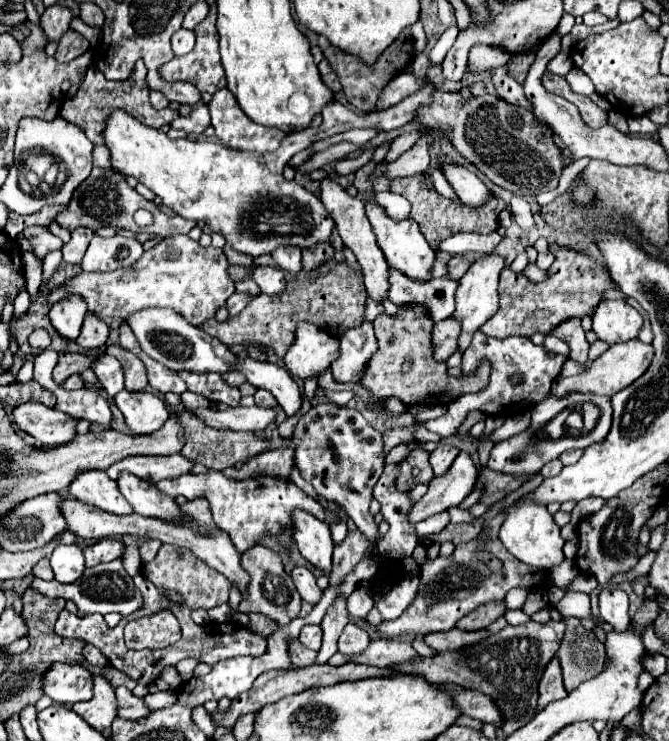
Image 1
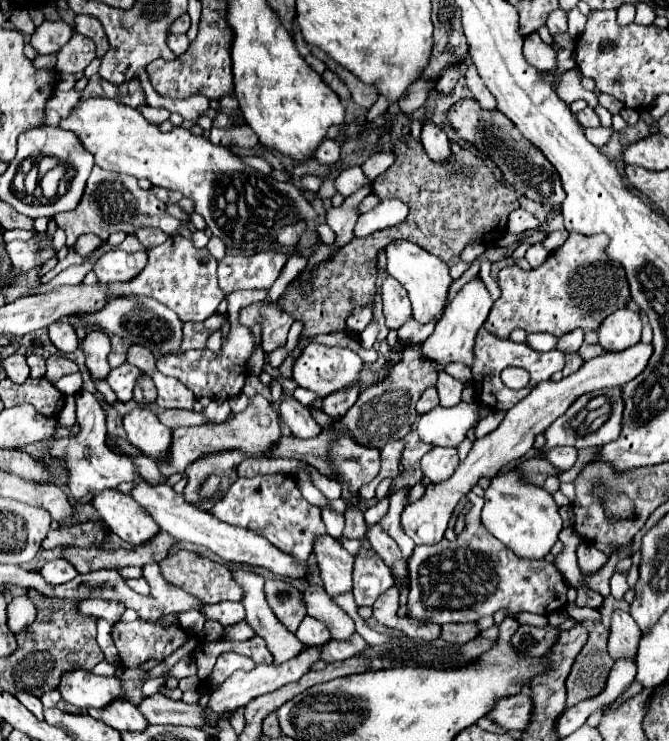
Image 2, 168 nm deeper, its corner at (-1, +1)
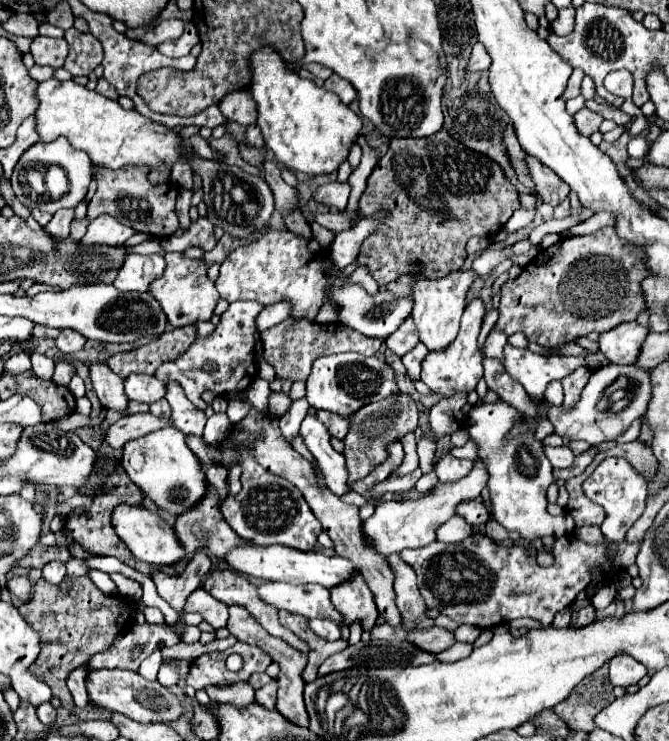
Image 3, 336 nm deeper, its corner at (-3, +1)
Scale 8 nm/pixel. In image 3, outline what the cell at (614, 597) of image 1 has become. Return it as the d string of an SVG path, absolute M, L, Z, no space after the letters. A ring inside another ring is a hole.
M614 657L610 661L610 683L614 687L632 687L646 675L644 665L632 657Z

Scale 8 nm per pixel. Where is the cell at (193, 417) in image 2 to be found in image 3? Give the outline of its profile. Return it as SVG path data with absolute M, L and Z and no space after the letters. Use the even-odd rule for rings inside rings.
M152 413L128 415L128 417L122 417L120 421L116 421L114 425L110 425L102 433L100 441L106 441L110 447L120 449L128 441L138 439L138 437L142 437L142 435L146 435L150 431L162 429L162 427L170 427L170 419L160 419L160 417L154 417Z

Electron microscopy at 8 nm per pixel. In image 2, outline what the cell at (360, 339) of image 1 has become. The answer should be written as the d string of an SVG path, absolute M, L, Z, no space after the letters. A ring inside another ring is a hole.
M350 385L348 389L340 389L340 391L336 391L336 393L330 393L330 395L324 399L322 411L328 413L330 417L342 417L342 415L346 415L346 411L356 403L358 395L360 395L358 385Z

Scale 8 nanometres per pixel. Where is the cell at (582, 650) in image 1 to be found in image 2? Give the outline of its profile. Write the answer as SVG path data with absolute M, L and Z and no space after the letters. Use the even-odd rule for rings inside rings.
M586 621L584 627L588 629L588 643L578 653L572 665L572 671L566 679L568 707L602 691L606 677L610 673L610 667L614 665L606 647L608 629L604 629L602 623L592 623L592 621Z

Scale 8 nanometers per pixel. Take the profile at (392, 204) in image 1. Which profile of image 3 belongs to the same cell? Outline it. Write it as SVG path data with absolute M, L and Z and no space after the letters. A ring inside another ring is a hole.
M380 211L376 217L360 219L356 227L338 233L332 241L332 251L324 257L312 255L308 251L308 241L288 229L270 229L268 245L254 243L252 247L236 247L220 265L220 277L216 281L216 289L222 299L232 301L258 301L262 305L272 303L288 303L290 317L294 321L308 319L314 323L318 311L326 301L338 307L338 321L342 325L354 327L362 335L368 337L388 337L392 335L412 313L412 297L396 297L386 289L380 289L376 295L368 295L356 283L350 283L348 277L338 277L338 273L354 261L354 253L360 251L362 241L370 235L380 221L384 221L386 213Z

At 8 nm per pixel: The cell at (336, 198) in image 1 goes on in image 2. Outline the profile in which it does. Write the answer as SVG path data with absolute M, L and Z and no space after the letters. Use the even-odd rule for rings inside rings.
M378 269L378 275L382 277L380 291L382 291L382 311L386 317L386 325L388 329L398 329L412 315L410 299L406 295L406 289L394 277L390 277L388 271L380 273Z

